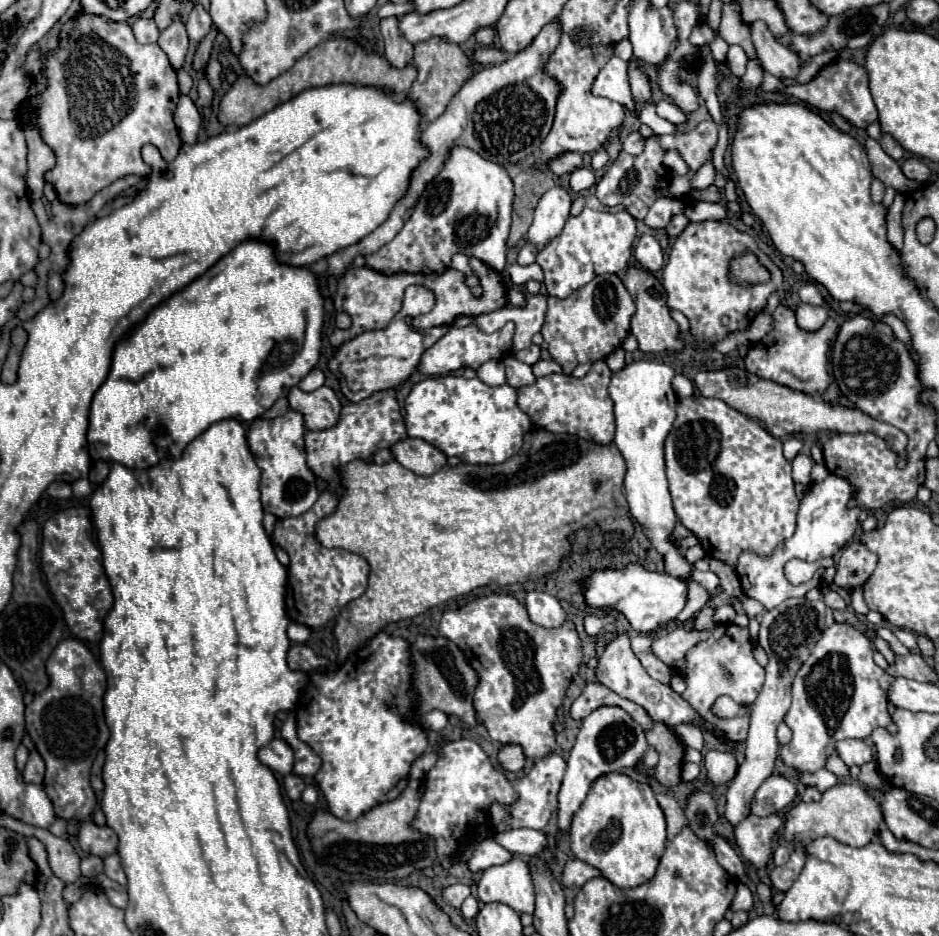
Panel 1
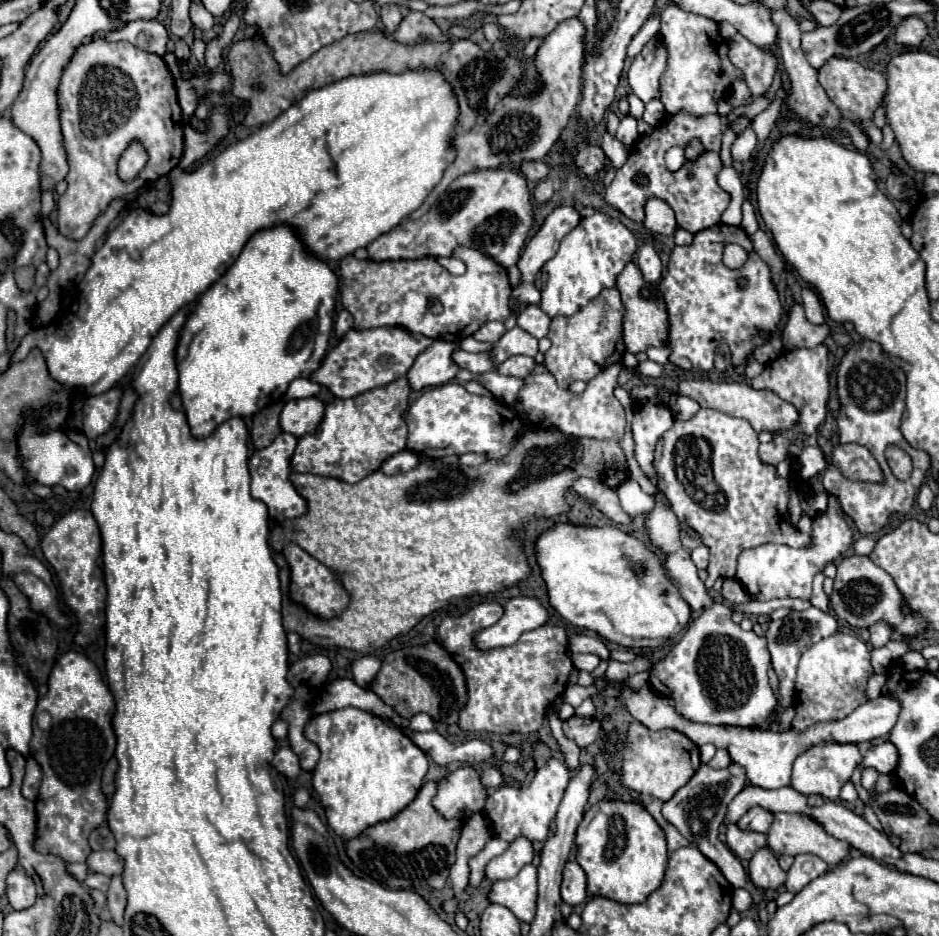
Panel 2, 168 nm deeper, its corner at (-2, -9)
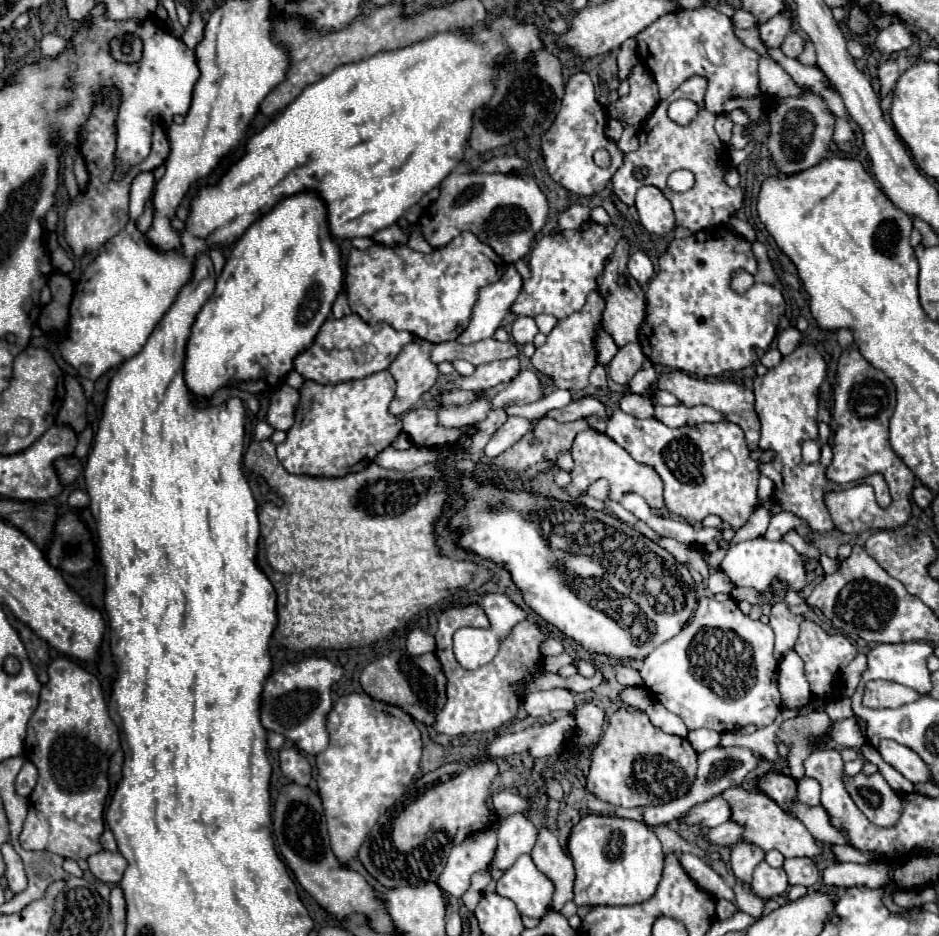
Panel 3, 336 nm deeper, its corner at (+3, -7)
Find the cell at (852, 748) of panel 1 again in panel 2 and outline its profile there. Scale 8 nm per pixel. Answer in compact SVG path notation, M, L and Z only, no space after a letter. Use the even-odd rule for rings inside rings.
M881 742L877 746L873 746L865 756L863 756L863 768L875 768L881 774L889 774L895 770L899 762L899 754L895 750L895 746L891 746L891 742Z

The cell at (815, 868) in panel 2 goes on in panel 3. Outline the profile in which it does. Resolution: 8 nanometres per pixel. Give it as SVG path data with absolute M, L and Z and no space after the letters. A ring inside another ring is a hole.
M788 858L784 860L784 870L788 874L788 884L802 884L806 888L814 886L820 880L820 872L810 858Z

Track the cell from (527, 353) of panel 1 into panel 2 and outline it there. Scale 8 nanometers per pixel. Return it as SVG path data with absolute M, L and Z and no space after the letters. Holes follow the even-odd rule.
M515 356L515 358L507 358L507 362L501 362L495 370L497 374L503 376L515 376L515 378L525 378L533 372L535 368L535 360L529 356Z

